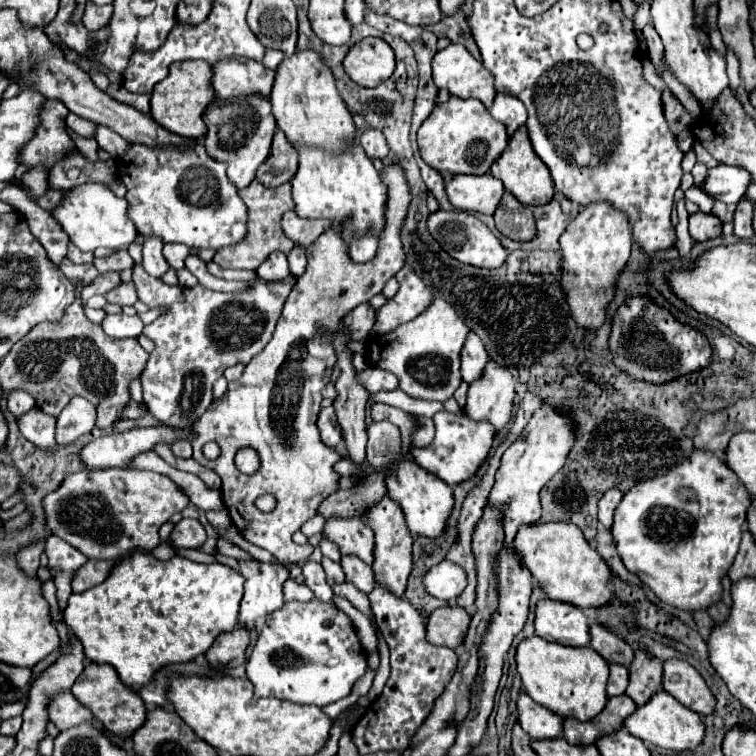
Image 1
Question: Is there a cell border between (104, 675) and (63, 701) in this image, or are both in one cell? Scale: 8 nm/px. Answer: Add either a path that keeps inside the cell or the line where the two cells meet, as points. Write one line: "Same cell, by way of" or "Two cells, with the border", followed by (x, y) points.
Two cells, with the border (71, 689), (74, 696), (90, 710), (94, 718), (103, 724), (105, 731)

